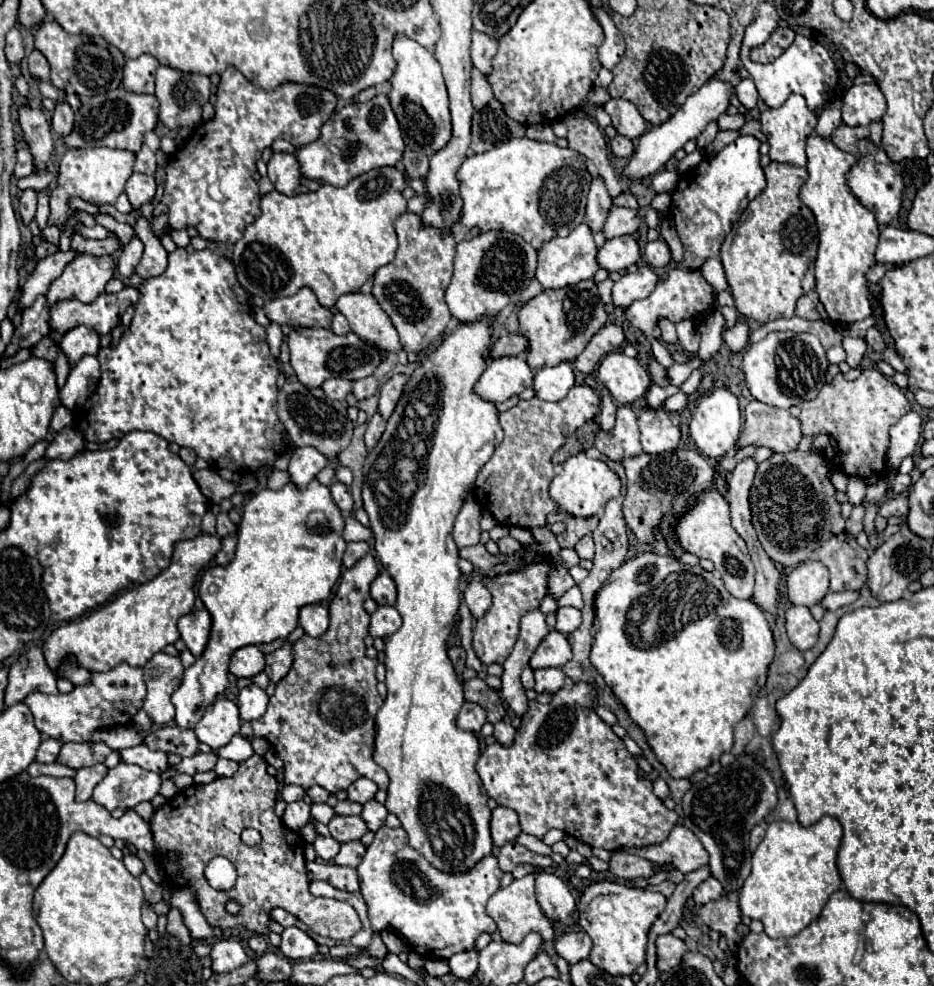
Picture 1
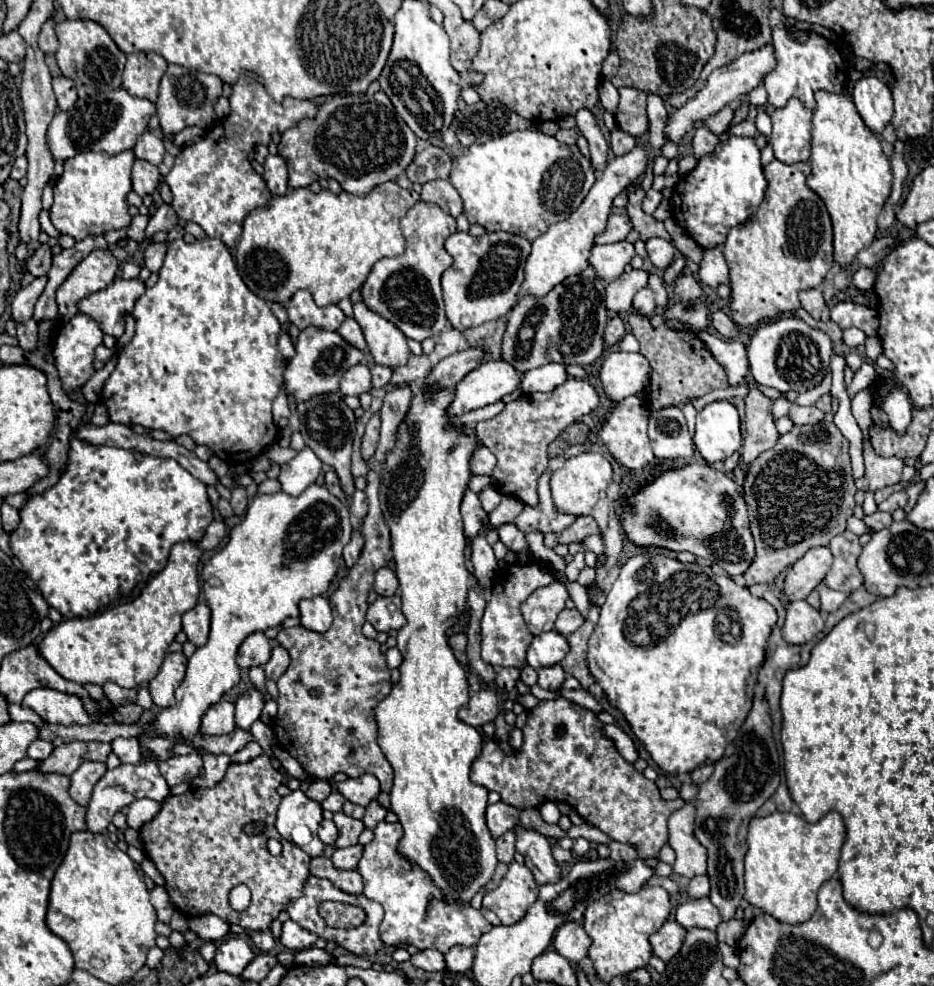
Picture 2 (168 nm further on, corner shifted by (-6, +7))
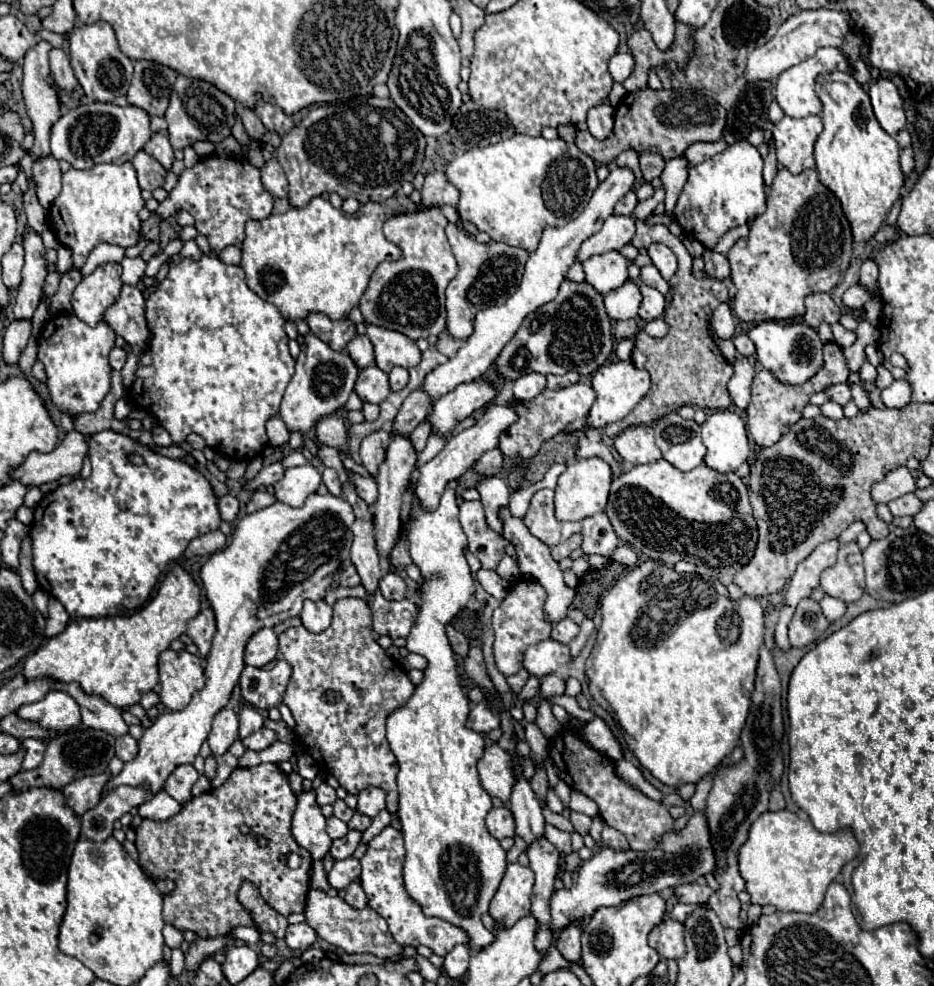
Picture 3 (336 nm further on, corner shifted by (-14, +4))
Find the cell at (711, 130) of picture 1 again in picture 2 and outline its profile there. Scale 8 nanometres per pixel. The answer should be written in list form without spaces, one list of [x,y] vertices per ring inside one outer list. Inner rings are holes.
[[[706,126],[696,128],[696,134],[692,138],[692,148],[694,148],[696,158],[702,158],[702,156],[714,152],[716,144],[718,144],[718,136],[714,136]]]

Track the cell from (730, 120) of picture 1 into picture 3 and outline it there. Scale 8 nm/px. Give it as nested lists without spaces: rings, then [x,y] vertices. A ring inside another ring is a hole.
[[[646,87],[628,93],[620,101],[614,115],[614,131],[608,139],[596,141],[588,131],[578,131],[574,143],[580,151],[604,165],[612,163],[628,147],[636,153],[658,153],[666,161],[670,161],[674,157],[680,157],[696,141],[718,141],[726,125],[726,113],[728,111],[722,105],[718,105],[712,97],[694,89],[652,91],[650,87]]]

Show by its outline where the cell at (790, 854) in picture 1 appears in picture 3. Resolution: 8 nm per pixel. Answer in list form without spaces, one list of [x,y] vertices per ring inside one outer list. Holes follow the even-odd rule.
[[[766,811],[752,827],[748,841],[740,849],[740,875],[756,905],[774,905],[778,911],[814,913],[824,901],[826,887],[840,875],[844,863],[858,853],[858,841],[850,829],[820,833],[810,821],[802,821],[792,811]]]

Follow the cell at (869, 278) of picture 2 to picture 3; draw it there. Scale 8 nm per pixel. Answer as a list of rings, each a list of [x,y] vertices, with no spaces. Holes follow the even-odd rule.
[[[860,283],[848,287],[848,289],[844,291],[844,295],[842,295],[842,303],[844,303],[846,307],[850,307],[850,309],[860,309],[860,307],[864,307],[868,301],[870,301],[870,293],[868,293]]]

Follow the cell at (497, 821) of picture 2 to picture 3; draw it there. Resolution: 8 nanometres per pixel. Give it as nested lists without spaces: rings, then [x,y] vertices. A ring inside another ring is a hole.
[[[492,807],[486,817],[486,827],[492,833],[492,837],[506,839],[514,837],[514,817],[510,815],[508,807]]]

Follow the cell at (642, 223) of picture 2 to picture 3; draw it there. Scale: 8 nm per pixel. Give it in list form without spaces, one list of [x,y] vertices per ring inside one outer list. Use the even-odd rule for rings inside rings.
[[[636,219],[636,235],[632,239],[632,245],[642,249],[650,247],[652,243],[664,243],[668,245],[674,255],[678,257],[678,271],[674,273],[670,287],[674,299],[670,301],[668,309],[664,311],[664,321],[670,325],[670,331],[662,339],[654,339],[648,333],[640,331],[634,339],[634,351],[632,351],[632,361],[636,367],[650,371],[652,375],[652,387],[646,393],[646,397],[634,407],[634,411],[616,423],[610,423],[606,427],[606,433],[610,437],[618,435],[626,427],[632,425],[648,425],[666,413],[672,413],[680,409],[682,405],[696,405],[702,409],[728,409],[732,399],[728,393],[728,381],[732,377],[732,365],[724,361],[720,349],[716,347],[710,331],[708,331],[708,317],[712,311],[722,303],[728,301],[728,289],[726,283],[710,279],[710,281],[700,281],[692,275],[692,257],[686,251],[684,243],[674,237],[666,225],[648,225],[642,219]]]

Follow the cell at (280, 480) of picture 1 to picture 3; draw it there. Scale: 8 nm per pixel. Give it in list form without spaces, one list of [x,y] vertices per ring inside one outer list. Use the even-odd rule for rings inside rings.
[[[258,489],[254,495],[252,495],[252,499],[248,501],[248,513],[254,513],[254,511],[258,511],[258,509],[262,509],[262,507],[268,507],[268,505],[272,505],[276,501],[276,497],[274,497],[274,493],[268,493],[266,489]]]

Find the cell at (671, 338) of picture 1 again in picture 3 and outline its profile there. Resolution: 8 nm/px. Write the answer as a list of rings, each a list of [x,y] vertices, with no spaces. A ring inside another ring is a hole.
[[[648,265],[648,267],[642,267],[642,273],[640,273],[640,281],[658,289],[662,295],[666,295],[670,291],[670,285],[668,281],[660,275],[660,271],[654,267],[654,265]]]

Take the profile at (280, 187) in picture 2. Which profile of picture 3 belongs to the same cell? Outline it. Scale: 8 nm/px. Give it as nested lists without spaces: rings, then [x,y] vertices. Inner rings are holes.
[[[270,159],[260,173],[262,173],[262,185],[266,187],[268,193],[272,193],[278,199],[288,197],[288,179],[276,159]]]

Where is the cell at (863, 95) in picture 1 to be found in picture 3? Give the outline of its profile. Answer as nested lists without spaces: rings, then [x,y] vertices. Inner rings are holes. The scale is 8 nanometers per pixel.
[[[878,79],[868,89],[874,115],[880,127],[888,135],[896,135],[900,129],[906,127],[906,115],[902,109],[902,99],[898,95],[896,85],[890,79]]]

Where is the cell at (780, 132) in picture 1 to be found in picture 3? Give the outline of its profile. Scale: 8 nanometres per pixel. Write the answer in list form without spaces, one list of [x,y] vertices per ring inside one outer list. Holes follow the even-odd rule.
[[[818,115],[794,119],[780,119],[774,129],[778,163],[782,163],[790,173],[798,175],[804,169],[814,169],[814,143],[822,131],[822,119]]]

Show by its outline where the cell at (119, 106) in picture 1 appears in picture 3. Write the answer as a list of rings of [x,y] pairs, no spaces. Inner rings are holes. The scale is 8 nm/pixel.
[[[88,101],[76,109],[66,111],[50,131],[50,147],[54,159],[68,161],[74,169],[90,169],[98,163],[126,163],[150,139],[150,115],[140,107]]]

